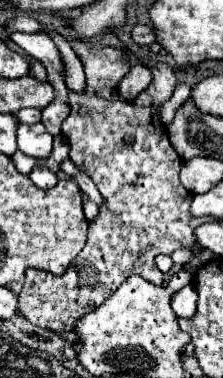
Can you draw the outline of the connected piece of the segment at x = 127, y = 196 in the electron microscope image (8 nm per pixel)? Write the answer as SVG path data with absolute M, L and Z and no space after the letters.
M71 40L71 46L79 54L85 72L87 72L87 90L77 94L69 92L69 104L71 114L63 122L63 136L71 144L71 162L85 172L97 186L97 190L107 200L105 206L101 206L101 214L91 222L87 244L81 250L81 254L69 264L67 272L61 276L51 276L47 272L29 268L25 274L25 284L19 294L19 312L23 318L27 318L31 324L39 328L47 328L53 332L71 332L71 324L79 320L79 316L93 312L107 300L123 280L127 280L131 274L139 274L147 278L149 282L161 286L163 274L155 266L155 256L159 254L173 254L179 248L191 246L193 236L191 232L203 224L205 220L199 220L191 214L187 214L187 208L191 204L191 194L181 186L179 182L179 164L181 156L173 150L169 136L159 120L159 108L165 100L171 98L175 90L175 74L167 64L151 64L153 82L147 88L147 92L139 94L139 100L125 102L121 100L117 86L119 80L127 74L127 60L137 60L133 54L123 52L123 48L101 48L95 50L87 42Z

